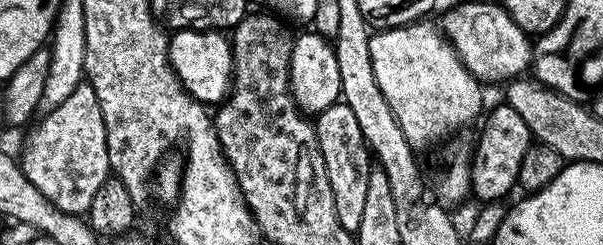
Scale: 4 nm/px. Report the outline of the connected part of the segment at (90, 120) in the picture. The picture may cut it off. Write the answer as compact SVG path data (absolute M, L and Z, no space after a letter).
M83 82L60 106L41 118L42 121L37 121L38 129L26 144L26 153L20 156L23 174L60 210L73 216L89 213L96 190L111 175L104 114L100 114L96 90L89 82Z

